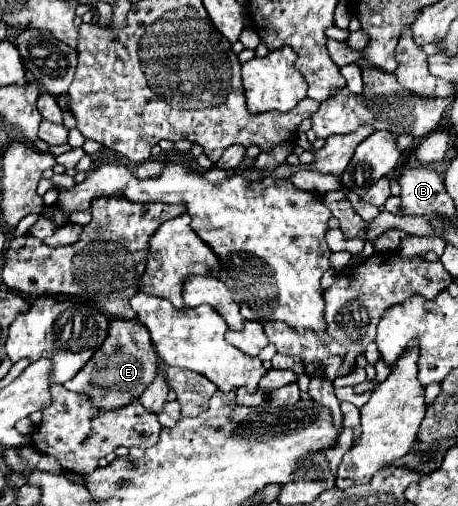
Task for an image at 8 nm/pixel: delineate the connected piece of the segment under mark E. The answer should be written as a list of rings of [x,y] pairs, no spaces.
[[[112,320],[108,330],[108,340],[100,346],[96,356],[64,386],[72,392],[86,392],[100,408],[120,408],[130,400],[138,398],[140,392],[152,382],[158,370],[158,356],[152,348],[148,330],[138,320]]]

